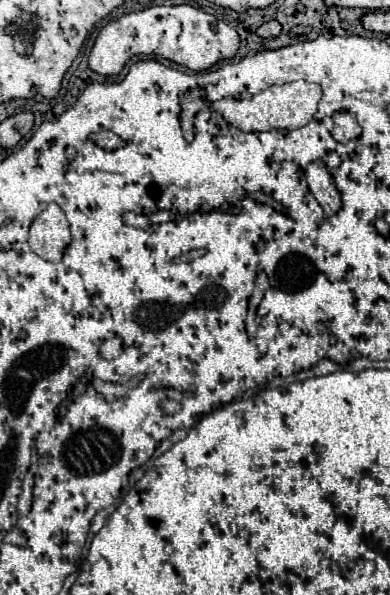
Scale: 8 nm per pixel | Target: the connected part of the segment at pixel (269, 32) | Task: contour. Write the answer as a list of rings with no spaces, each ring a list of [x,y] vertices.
[[[266,21],[266,23],[262,23],[260,27],[258,27],[258,37],[262,37],[262,39],[274,39],[274,37],[278,37],[280,35],[280,31],[282,31],[282,25],[278,23],[278,21]]]

